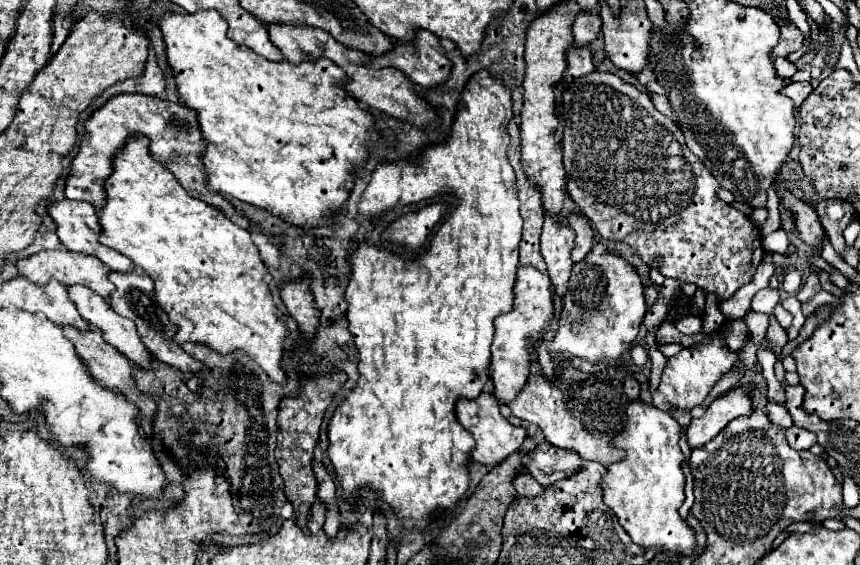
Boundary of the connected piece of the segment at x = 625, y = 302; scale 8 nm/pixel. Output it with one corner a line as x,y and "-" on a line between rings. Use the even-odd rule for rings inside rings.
596,243
596,247
572,269
558,329
548,343
548,349
552,349
552,353
582,357
592,363
618,363
622,353
632,347
644,315
644,287
636,269
620,255
610,253
606,245

